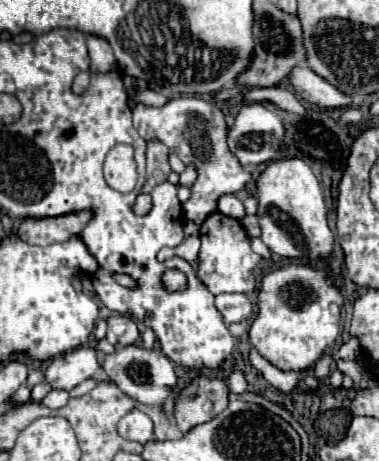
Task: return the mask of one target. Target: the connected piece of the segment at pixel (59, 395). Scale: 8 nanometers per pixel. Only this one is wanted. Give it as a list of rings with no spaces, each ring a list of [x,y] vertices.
[[[51,390],[41,402],[47,408],[63,408],[69,402],[69,394],[65,390]]]

